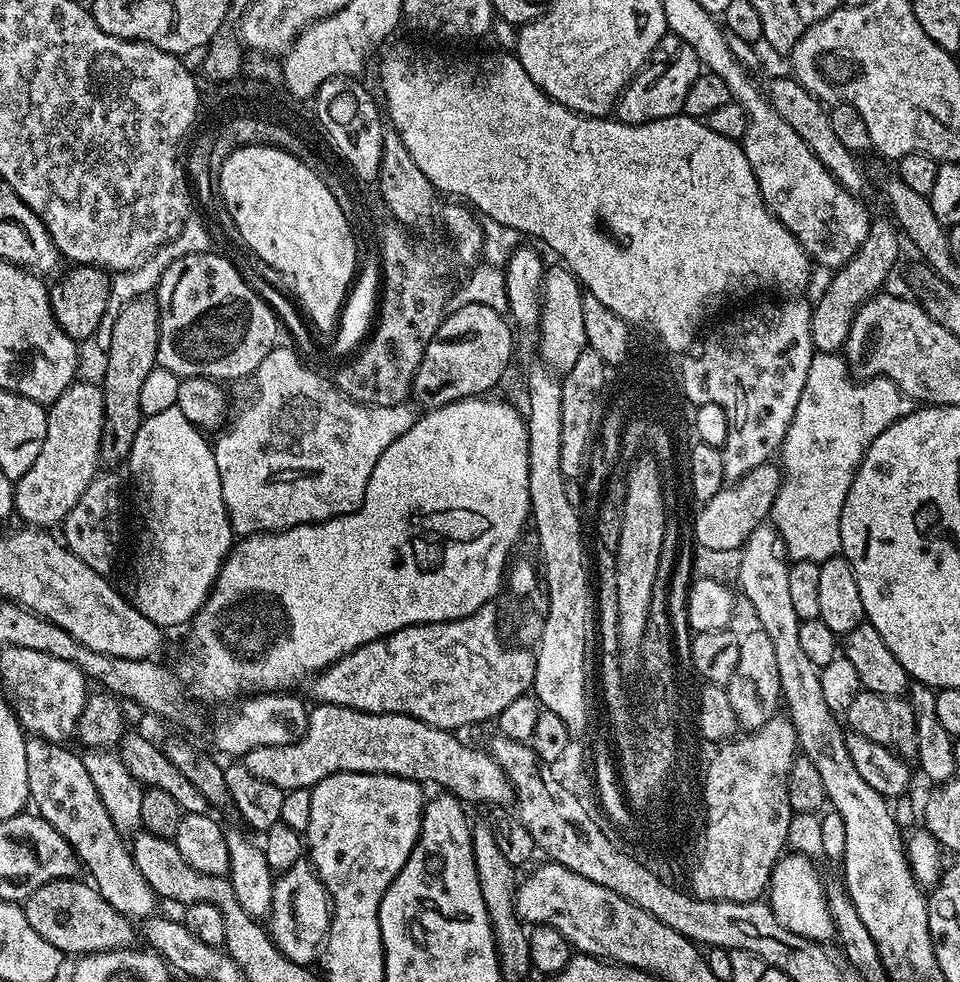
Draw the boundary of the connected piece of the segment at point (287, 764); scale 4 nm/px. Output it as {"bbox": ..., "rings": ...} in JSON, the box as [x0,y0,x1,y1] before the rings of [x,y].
{"bbox":[242,704,514,806],"rings":[[[322,704],[313,707],[308,713],[308,729],[306,734],[302,734],[302,738],[298,738],[298,742],[294,742],[290,746],[262,746],[250,750],[242,758],[242,762],[246,766],[246,770],[251,770],[256,777],[262,778],[265,782],[270,782],[273,786],[278,786],[284,789],[285,792],[290,790],[298,790],[299,788],[313,788],[318,782],[322,782],[322,778],[326,778],[330,774],[338,774],[339,772],[381,772],[387,776],[401,776],[407,780],[414,780],[417,782],[425,782],[429,780],[432,784],[441,784],[445,793],[451,794],[457,800],[463,802],[465,805],[471,804],[496,804],[492,806],[508,806],[513,803],[514,797],[512,795],[512,783],[506,778],[506,774],[502,770],[502,766],[498,766],[498,762],[492,757],[491,751],[484,750],[479,752],[476,748],[471,748],[468,744],[463,744],[459,740],[455,731],[446,728],[435,728],[426,722],[422,722],[413,716],[403,716],[402,714],[394,714],[393,712],[359,712],[353,708],[343,708],[341,704]]]}

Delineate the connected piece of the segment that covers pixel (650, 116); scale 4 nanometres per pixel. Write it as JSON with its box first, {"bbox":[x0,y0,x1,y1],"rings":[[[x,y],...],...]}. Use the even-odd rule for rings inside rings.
{"bbox":[614,34,702,124],"rings":[[[666,34],[652,51],[647,64],[636,73],[628,87],[624,89],[614,109],[615,119],[624,124],[645,124],[681,115],[686,102],[686,93],[690,86],[694,86],[694,78],[698,78],[701,71],[702,65],[698,54],[694,54],[694,46],[686,46],[682,38]]]}

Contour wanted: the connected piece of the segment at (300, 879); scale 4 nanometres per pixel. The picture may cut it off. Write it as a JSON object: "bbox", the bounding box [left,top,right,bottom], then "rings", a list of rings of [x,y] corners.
{"bbox":[266,858,332,966],"rings":[[[302,858],[290,866],[290,870],[279,873],[272,885],[272,901],[266,917],[266,931],[276,943],[276,948],[290,962],[307,960],[310,966],[317,963],[322,945],[328,938],[328,927],[332,921],[332,900],[326,886],[312,869],[311,863]]]}

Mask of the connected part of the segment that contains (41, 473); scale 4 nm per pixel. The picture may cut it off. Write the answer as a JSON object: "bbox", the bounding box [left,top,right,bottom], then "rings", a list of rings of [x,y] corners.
{"bbox":[14,382,104,530],"rings":[[[73,382],[65,392],[53,402],[47,409],[48,421],[46,422],[46,439],[42,442],[42,450],[38,453],[38,458],[34,458],[34,466],[30,466],[30,470],[26,470],[26,474],[22,474],[20,480],[15,481],[14,487],[16,493],[14,494],[14,512],[18,517],[24,519],[25,525],[41,530],[52,530],[63,525],[66,514],[70,510],[74,510],[74,502],[78,502],[78,498],[82,498],[82,494],[86,490],[86,486],[90,486],[90,482],[98,474],[98,469],[101,467],[100,463],[100,443],[102,442],[102,426],[104,425],[104,389],[99,383],[96,384],[80,384],[81,382]]]}

